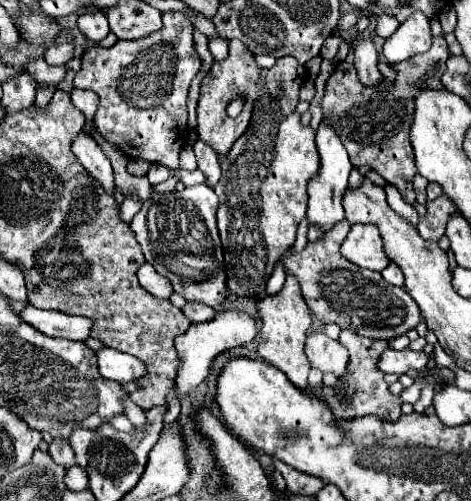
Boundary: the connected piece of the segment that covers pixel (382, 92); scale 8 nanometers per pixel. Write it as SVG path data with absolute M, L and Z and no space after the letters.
M442 35L434 37L430 51L414 55L408 61L392 65L392 69L396 71L396 79L394 81L382 77L382 83L380 85L372 85L372 87L362 85L360 79L358 79L356 67L352 63L348 63L348 61L342 61L334 69L334 73L330 75L330 79L326 83L326 95L322 99L324 115L332 117L332 123L334 123L332 127L340 135L344 147L348 149L350 163L354 167L368 165L370 169L378 171L390 185L398 187L398 191L402 193L402 197L406 197L406 201L410 205L414 205L414 201L416 201L416 193L414 193L414 187L412 187L412 179L416 175L416 167L414 167L414 151L412 151L412 145L410 145L410 123L414 119L414 95L422 87L426 87L426 89L444 89L440 77L446 71L446 59L448 59L448 45L446 45L444 37Z

